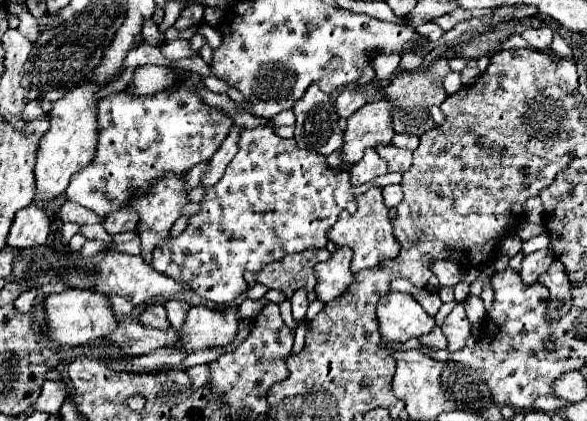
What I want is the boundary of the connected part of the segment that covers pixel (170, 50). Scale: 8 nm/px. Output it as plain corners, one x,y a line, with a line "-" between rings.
187,40
165,42
165,44
161,46
161,52
165,54
165,58
167,58
169,62
177,62
177,60
181,60
181,58
191,58
191,56
197,54
197,52
193,52
193,50
189,48
189,42
187,42

